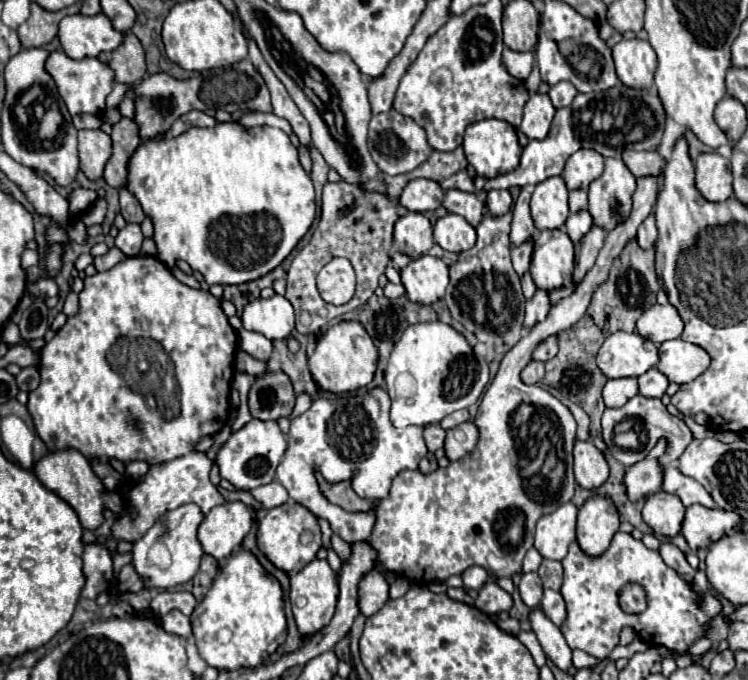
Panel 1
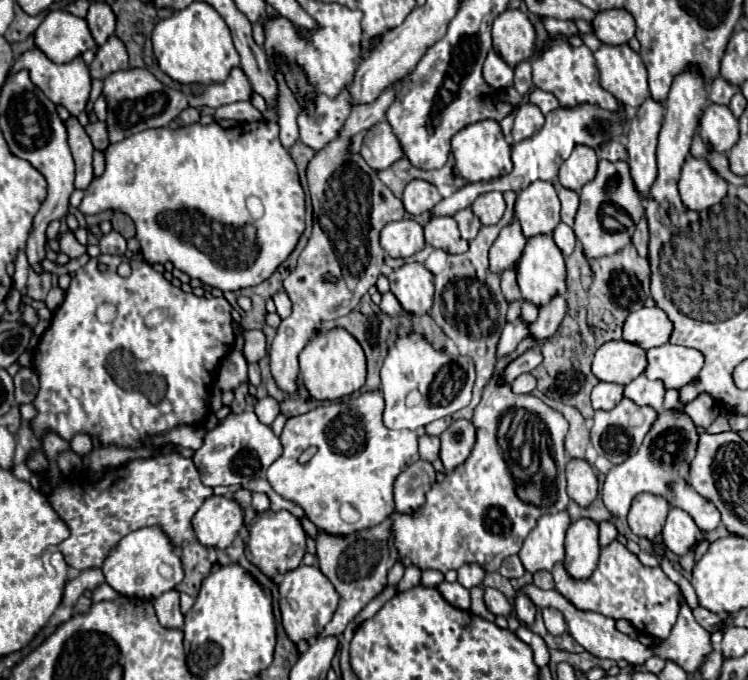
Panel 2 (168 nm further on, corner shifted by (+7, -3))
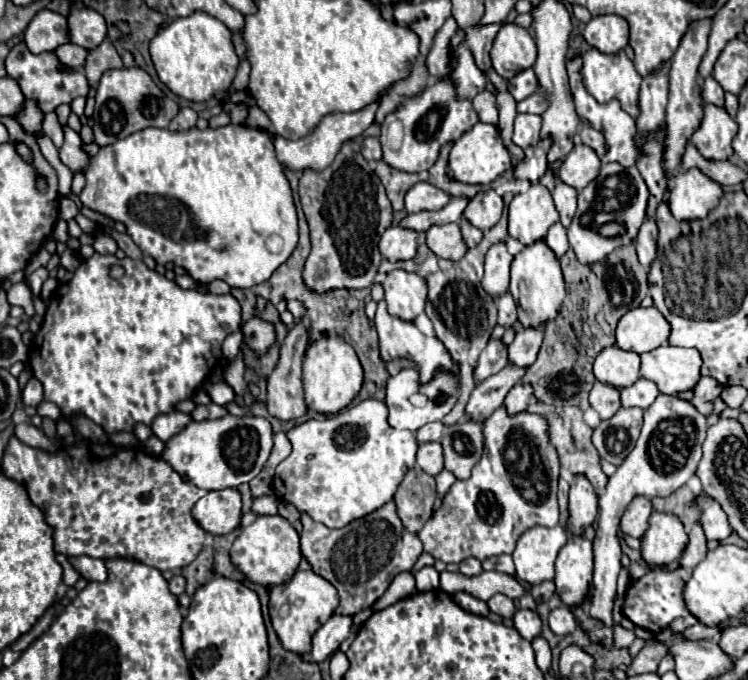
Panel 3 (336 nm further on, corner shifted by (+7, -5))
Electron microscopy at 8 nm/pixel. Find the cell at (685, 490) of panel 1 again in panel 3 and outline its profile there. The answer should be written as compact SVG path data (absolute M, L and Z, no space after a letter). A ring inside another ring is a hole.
M710 500L710 506L706 506L700 514L700 524L704 528L704 534L708 540L724 540L732 532L728 518L720 504L716 500Z

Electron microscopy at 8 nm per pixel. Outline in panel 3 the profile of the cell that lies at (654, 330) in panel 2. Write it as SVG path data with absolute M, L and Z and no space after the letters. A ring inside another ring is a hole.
M634 308L624 314L616 328L616 346L638 354L650 352L668 342L670 326L666 318L652 308Z

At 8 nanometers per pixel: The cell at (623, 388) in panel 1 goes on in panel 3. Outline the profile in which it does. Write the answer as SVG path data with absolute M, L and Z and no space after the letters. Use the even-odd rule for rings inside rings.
M596 382L594 388L590 390L590 404L602 420L608 420L620 408L620 392L614 386L606 386L606 384Z

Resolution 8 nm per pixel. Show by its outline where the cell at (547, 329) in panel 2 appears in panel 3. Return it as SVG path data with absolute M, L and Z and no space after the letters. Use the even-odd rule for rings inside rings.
M544 326L538 328L520 328L516 332L514 342L508 346L508 356L510 362L516 366L530 366L534 364L538 350L544 340Z

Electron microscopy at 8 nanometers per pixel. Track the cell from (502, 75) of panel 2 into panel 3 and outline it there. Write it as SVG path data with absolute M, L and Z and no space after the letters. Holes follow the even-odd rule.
M460 46L458 52L460 52L460 60L452 78L458 86L458 98L472 100L476 94L486 90L488 76L484 70L480 70L480 66L476 66L476 60L472 58L472 52L468 50L468 46Z

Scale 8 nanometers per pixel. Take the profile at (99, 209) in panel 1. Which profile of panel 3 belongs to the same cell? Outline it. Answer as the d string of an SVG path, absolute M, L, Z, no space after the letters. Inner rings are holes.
M220 126L220 128L206 128L206 130L184 130L184 132L170 132L170 130L162 130L162 128L148 128L148 130L140 130L136 134L130 134L128 138L116 140L110 146L100 148L100 152L96 156L92 156L90 166L86 170L86 186L80 194L80 200L86 208L96 210L108 218L112 218L114 222L124 222L128 228L128 236L136 242L136 246L152 256L156 260L156 264L166 264L172 262L180 268L184 268L188 272L188 276L192 276L198 282L212 282L212 280L224 280L230 288L252 288L258 286L260 282L266 282L272 272L284 264L292 250L298 244L298 214L296 214L296 204L294 204L294 196L292 196L292 188L290 182L284 174L284 166L278 162L276 152L274 152L274 142L272 142L272 134L266 130L258 130L258 128L246 128L246 126ZM272 238L278 238L280 246L270 248Z

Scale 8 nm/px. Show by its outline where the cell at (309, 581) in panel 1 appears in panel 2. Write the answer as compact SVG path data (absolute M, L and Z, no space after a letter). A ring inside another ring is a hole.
M298 566L290 570L280 584L280 614L282 626L288 638L296 644L300 640L314 640L322 634L324 626L330 622L332 614L338 608L338 592L330 580L320 572L318 566Z

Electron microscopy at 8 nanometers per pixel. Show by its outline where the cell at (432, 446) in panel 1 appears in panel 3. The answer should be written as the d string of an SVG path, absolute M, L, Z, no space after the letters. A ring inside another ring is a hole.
M440 442L420 444L416 464L418 464L424 472L428 472L428 474L436 476L436 474L444 468L444 460L442 460L442 446L440 446Z

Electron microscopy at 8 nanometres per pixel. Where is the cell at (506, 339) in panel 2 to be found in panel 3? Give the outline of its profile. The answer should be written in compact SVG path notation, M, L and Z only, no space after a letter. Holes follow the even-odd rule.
M490 340L484 352L480 354L478 366L474 370L476 382L482 382L488 376L500 372L506 364L508 364L508 346L502 340Z

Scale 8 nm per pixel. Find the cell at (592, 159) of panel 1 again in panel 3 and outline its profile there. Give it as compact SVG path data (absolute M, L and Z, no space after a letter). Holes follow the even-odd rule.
M576 142L568 158L562 162L558 176L564 184L580 192L598 176L598 172L600 172L600 158L596 156L596 152L590 146Z

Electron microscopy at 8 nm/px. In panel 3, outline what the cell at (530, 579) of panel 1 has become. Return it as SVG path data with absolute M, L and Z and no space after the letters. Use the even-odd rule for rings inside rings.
M516 610L514 614L514 628L520 632L522 638L534 640L540 634L540 616L534 610Z

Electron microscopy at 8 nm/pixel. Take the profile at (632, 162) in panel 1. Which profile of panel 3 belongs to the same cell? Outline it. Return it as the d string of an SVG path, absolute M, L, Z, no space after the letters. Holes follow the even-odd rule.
M582 122L582 132L580 132L580 140L582 144L590 146L592 150L596 150L596 154L602 158L604 156L604 150L608 150L606 142L604 142L604 134L600 134L598 130L590 128L588 122Z

